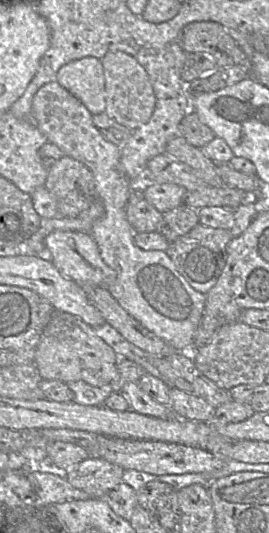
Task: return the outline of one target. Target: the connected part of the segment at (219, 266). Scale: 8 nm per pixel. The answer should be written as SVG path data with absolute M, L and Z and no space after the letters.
M199 223L187 234L170 243L166 252L188 284L206 295L222 273L227 260L227 245L232 238L228 229L212 228Z

